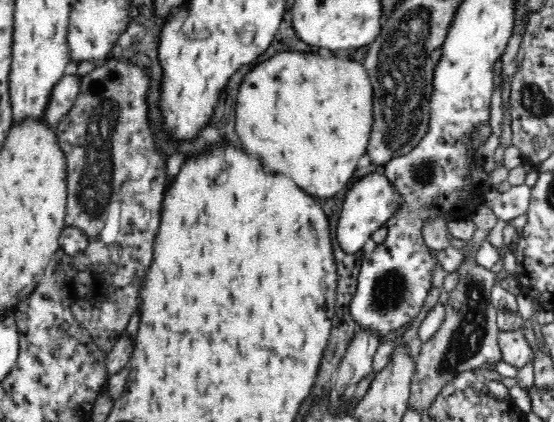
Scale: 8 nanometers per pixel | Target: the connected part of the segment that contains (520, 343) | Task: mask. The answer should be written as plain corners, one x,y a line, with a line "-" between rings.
527,329
500,331
497,334
497,343
501,349
500,360
517,370
525,368
527,364
534,364
535,358
537,358
538,352
528,341
526,334

